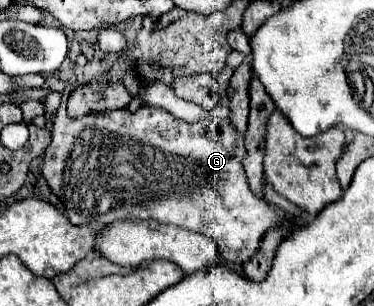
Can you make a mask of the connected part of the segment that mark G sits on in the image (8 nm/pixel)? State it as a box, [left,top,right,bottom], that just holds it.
[43,104,303,264]

